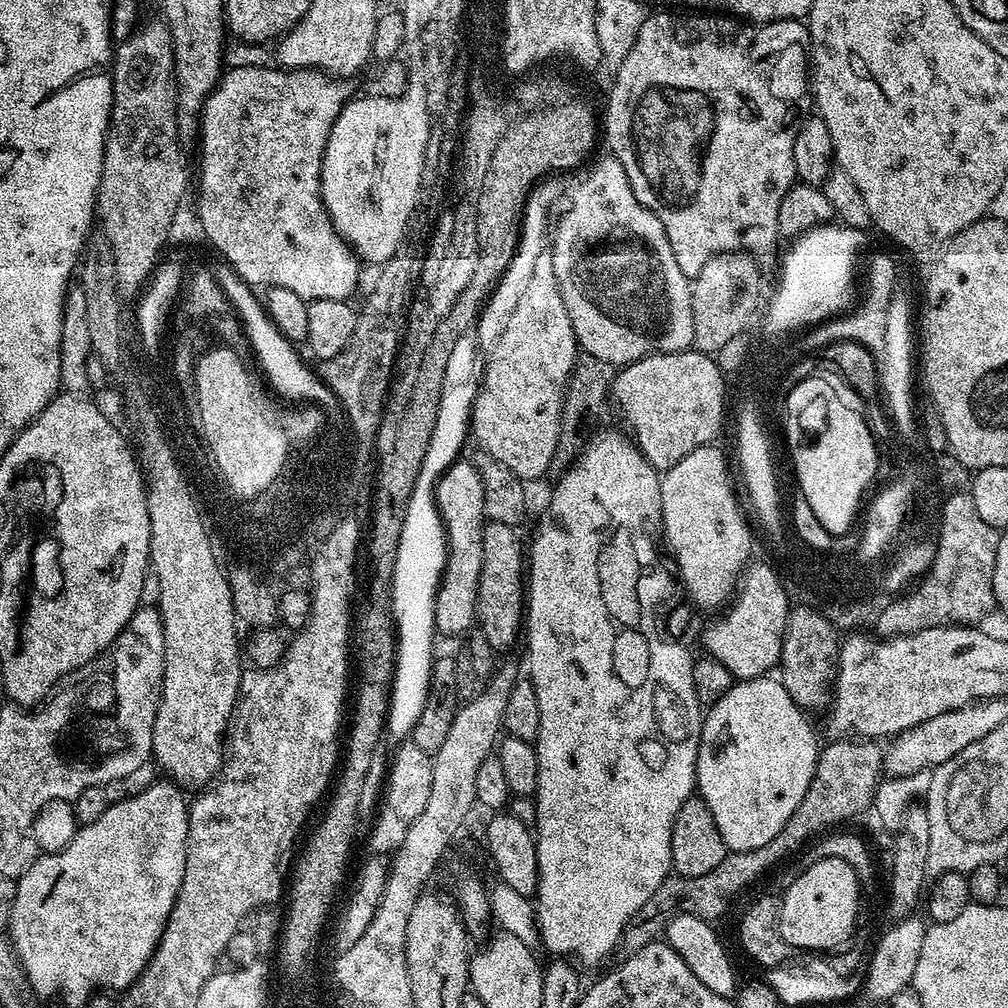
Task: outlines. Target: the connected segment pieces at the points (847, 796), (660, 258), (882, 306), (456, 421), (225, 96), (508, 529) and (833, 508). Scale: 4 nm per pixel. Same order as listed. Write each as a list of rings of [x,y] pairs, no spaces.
[[[836,738],[831,742],[833,744],[828,744],[825,748],[823,745],[819,749],[814,778],[806,790],[806,798],[802,798],[798,810],[794,810],[794,814],[786,822],[786,826],[782,826],[780,833],[770,842],[766,842],[766,846],[753,852],[728,852],[722,858],[722,862],[718,862],[718,866],[710,870],[710,874],[669,875],[668,879],[662,882],[662,886],[658,886],[658,890],[650,894],[646,906],[638,909],[634,918],[630,918],[630,922],[624,928],[618,945],[624,956],[632,956],[638,950],[642,950],[642,946],[650,946],[655,940],[661,939],[668,923],[675,916],[689,912],[703,920],[716,922],[743,888],[750,887],[763,872],[771,873],[777,865],[787,861],[793,854],[801,851],[809,841],[828,830],[823,828],[828,828],[831,824],[840,824],[843,820],[852,820],[859,812],[867,813],[871,809],[872,801],[876,798],[876,790],[882,783],[882,748],[876,745],[879,743],[869,742],[864,738]]]
[[[607,159],[598,161],[592,173],[570,192],[572,201],[550,232],[554,278],[566,304],[566,314],[570,314],[577,345],[613,366],[632,364],[655,352],[687,352],[694,344],[690,278],[674,262],[670,238],[666,238],[666,230],[656,213],[638,202],[630,178],[622,170],[622,162]]]
[[[874,257],[868,264],[868,293],[865,294],[864,301],[860,304],[860,309],[857,312],[849,311],[847,314],[841,314],[831,320],[826,320],[823,324],[809,327],[801,335],[805,336],[794,344],[795,351],[800,353],[803,349],[809,349],[815,353],[817,350],[827,349],[837,341],[852,341],[860,343],[861,346],[868,348],[873,356],[880,358],[886,345],[883,333],[884,312],[887,311],[887,295],[888,293],[893,293],[897,277],[896,264],[890,257]]]
[[[475,329],[466,330],[455,342],[449,361],[446,362],[437,421],[410,502],[407,503],[406,518],[403,519],[398,557],[395,558],[395,570],[390,583],[397,646],[395,678],[392,681],[392,695],[389,696],[386,730],[389,737],[392,736],[396,742],[405,741],[411,735],[428,697],[433,662],[431,646],[435,634],[433,603],[436,600],[445,558],[448,557],[444,523],[436,508],[435,489],[440,475],[459,459],[460,450],[466,438],[468,439],[472,406],[479,392],[483,365],[484,360],[478,347]]]
[[[244,64],[241,68],[229,67],[221,75],[216,89],[208,95],[208,101],[204,103],[204,111],[199,115],[200,189],[196,192],[196,216],[200,219],[200,228],[204,231],[205,238],[225,256],[222,257],[227,265],[236,271],[248,285],[264,284],[265,289],[285,288],[286,290],[294,290],[294,294],[298,294],[298,298],[309,302],[322,298],[348,300],[356,292],[356,283],[362,264],[350,245],[336,233],[332,219],[324,208],[324,199],[320,193],[320,167],[322,166],[322,158],[326,155],[327,148],[324,147],[327,144],[329,147],[338,114],[350,99],[349,81],[344,78],[329,76],[327,72],[315,68],[285,70],[279,66],[271,67],[259,68],[256,64]]]
[[[488,522],[484,525],[484,533],[482,534],[482,578],[478,578],[478,602],[476,603],[476,619],[478,621],[478,631],[480,631],[489,642],[490,646],[495,650],[501,648],[512,648],[516,644],[516,639],[521,639],[522,625],[526,620],[526,548],[520,545],[520,536],[516,533],[517,529],[511,524],[503,524],[502,522]]]
[[[813,374],[800,380],[790,390],[784,406],[784,432],[788,435],[788,448],[796,457],[792,464],[796,467],[796,480],[800,483],[800,492],[808,503],[810,511],[816,515],[816,520],[829,532],[829,537],[840,538],[844,528],[855,522],[855,512],[860,508],[860,499],[868,488],[868,483],[877,479],[877,453],[872,431],[865,424],[860,424],[860,416],[856,412],[844,408],[836,397],[836,392],[824,384],[819,374]]]

